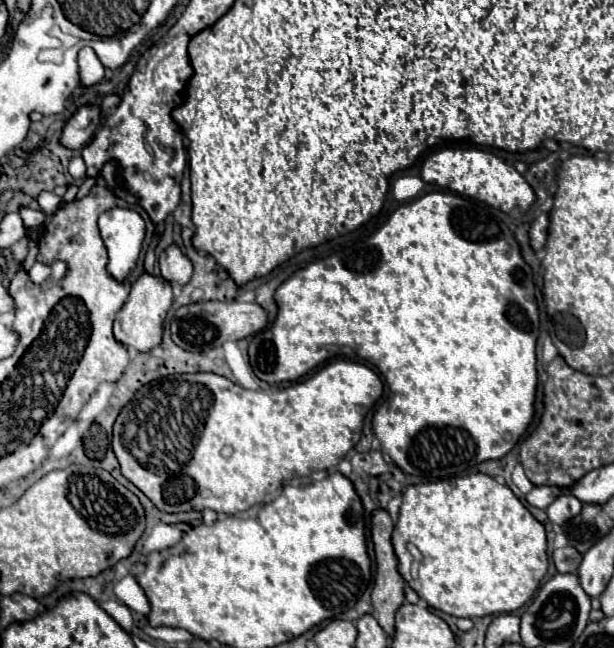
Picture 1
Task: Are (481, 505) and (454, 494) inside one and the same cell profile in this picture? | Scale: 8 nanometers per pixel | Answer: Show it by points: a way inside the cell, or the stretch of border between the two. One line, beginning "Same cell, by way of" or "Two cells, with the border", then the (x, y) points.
Same cell, by way of (468, 510), (463, 503)

